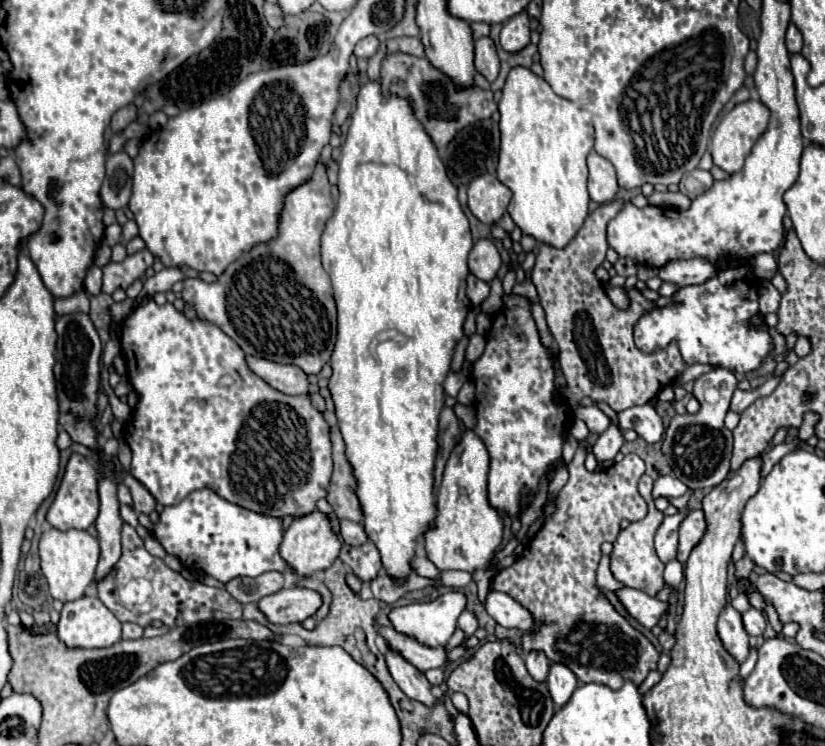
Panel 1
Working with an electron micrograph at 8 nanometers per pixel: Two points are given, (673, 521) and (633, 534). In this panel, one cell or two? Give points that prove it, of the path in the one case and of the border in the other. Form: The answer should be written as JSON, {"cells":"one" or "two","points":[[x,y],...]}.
{"cells":"two","points":[[664,515],[663,523],[657,528],[654,537],[656,554],[664,565]]}

